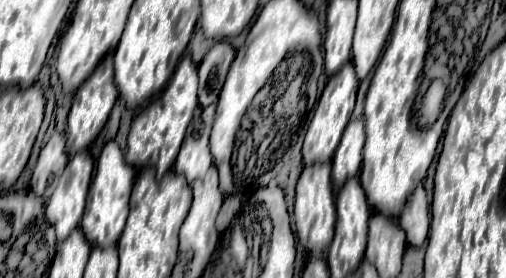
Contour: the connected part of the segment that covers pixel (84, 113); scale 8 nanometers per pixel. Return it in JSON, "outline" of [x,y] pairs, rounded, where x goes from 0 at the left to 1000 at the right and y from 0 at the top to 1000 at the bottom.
{"outline":[[[211,194],[200,230],[188,245],[188,259],[168,288],[168,302],[152,324],[140,403],[136,403],[136,439],[132,439],[132,554],[148,561],[152,547],[176,532],[184,518],[184,504],[196,489],[196,475],[204,468],[219,388],[227,381],[235,331],[223,288],[223,194]]]}

